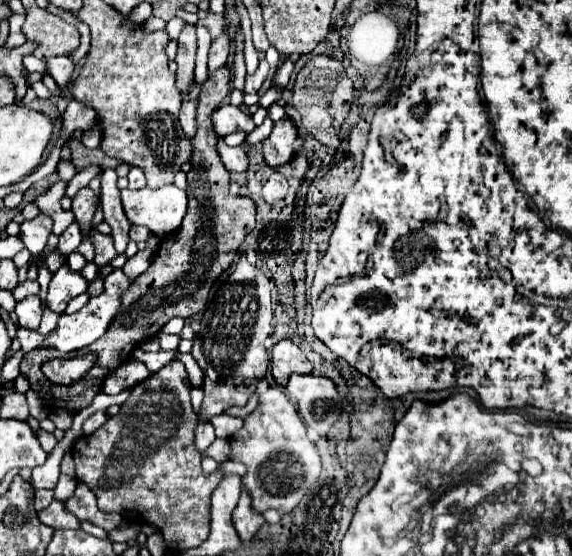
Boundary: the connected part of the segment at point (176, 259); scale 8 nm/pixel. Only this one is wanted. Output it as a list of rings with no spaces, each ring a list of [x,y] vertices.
[[[227,66],[215,70],[215,74],[211,74],[201,88],[197,104],[199,128],[195,138],[191,140],[193,170],[187,174],[189,206],[183,224],[171,236],[165,236],[161,240],[157,252],[153,254],[151,266],[139,278],[135,278],[131,288],[123,294],[123,308],[119,310],[115,324],[111,324],[111,328],[95,344],[85,348],[85,352],[97,354],[97,364],[75,384],[57,386],[41,374],[41,348],[27,352],[27,356],[23,358],[21,374],[29,378],[31,388],[37,390],[49,410],[79,412],[87,408],[101,392],[101,382],[107,372],[127,362],[141,342],[153,338],[171,318],[189,318],[201,312],[205,308],[211,286],[225,270],[229,270],[229,266],[237,258],[241,244],[245,242],[245,236],[255,228],[255,202],[251,198],[229,194],[229,172],[223,168],[223,162],[219,160],[215,148],[217,134],[213,130],[211,114],[217,106],[221,106],[229,90],[231,72]]]

